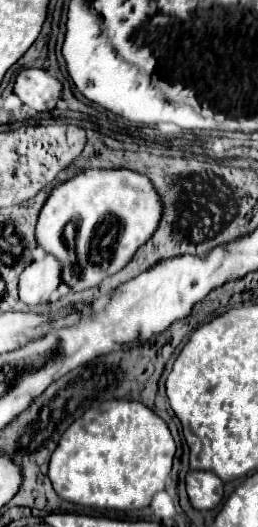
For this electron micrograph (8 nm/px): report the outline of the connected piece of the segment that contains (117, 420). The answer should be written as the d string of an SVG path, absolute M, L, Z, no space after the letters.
M105 401L97 409L89 409L81 419L73 421L61 437L49 461L49 479L55 493L75 505L99 509L143 509L149 507L155 493L165 489L175 455L175 441L167 423L157 417L149 407L137 401Z

